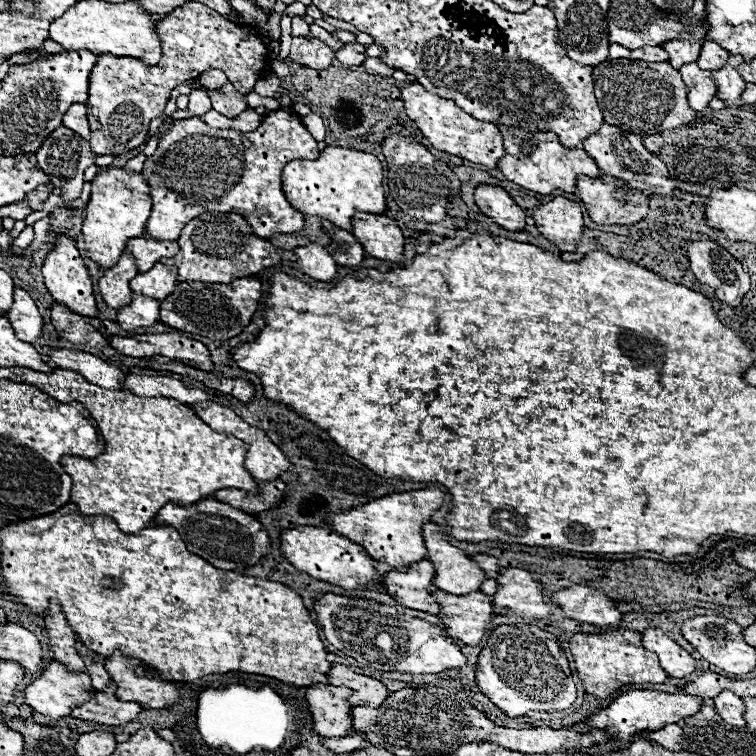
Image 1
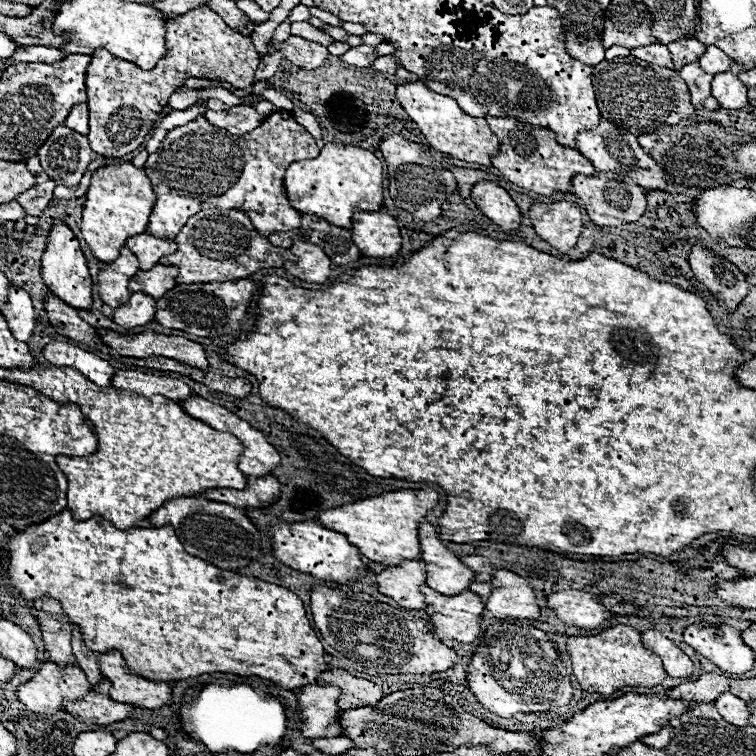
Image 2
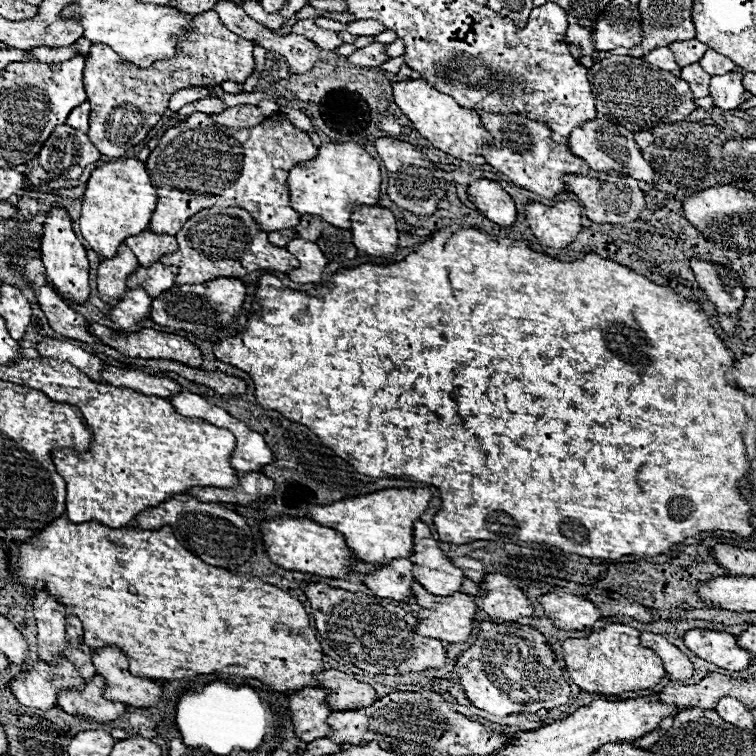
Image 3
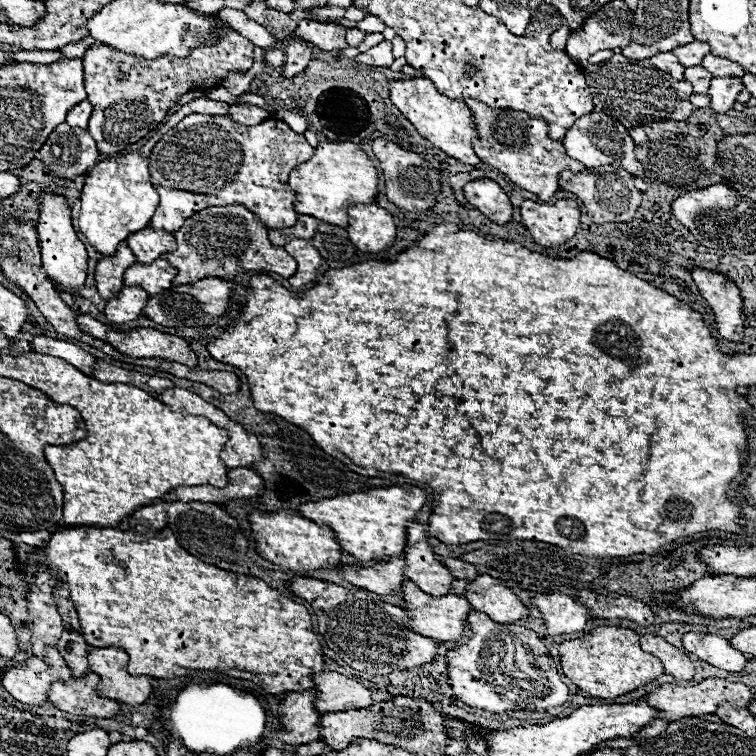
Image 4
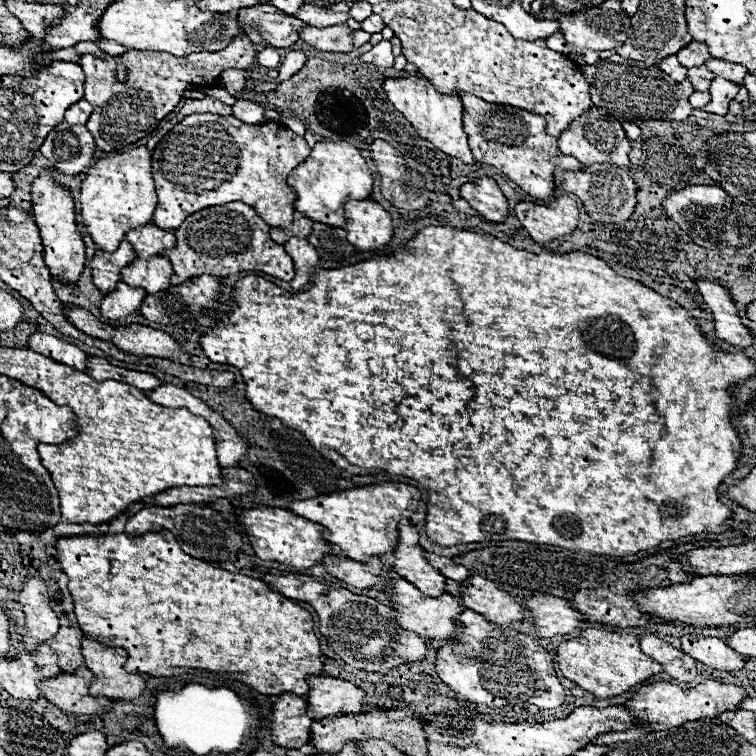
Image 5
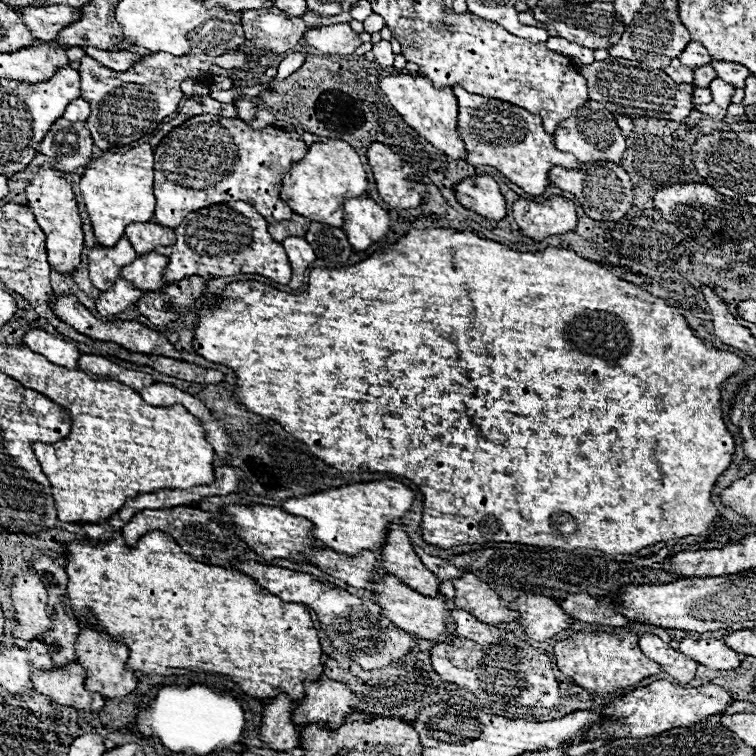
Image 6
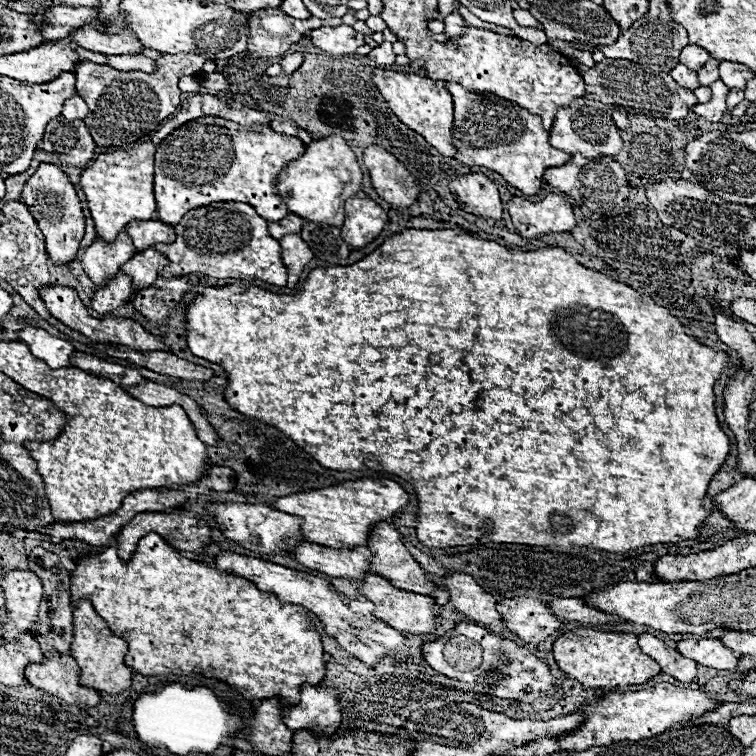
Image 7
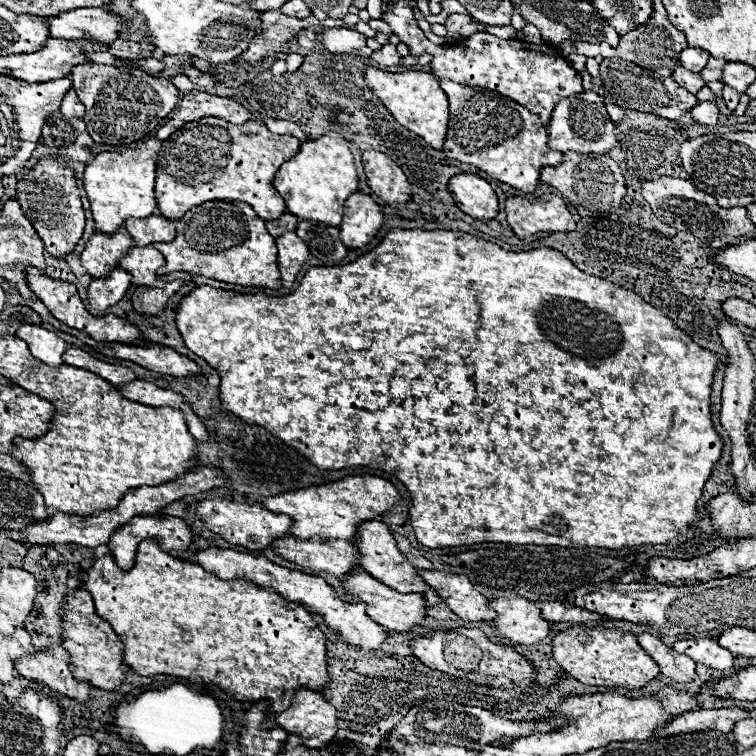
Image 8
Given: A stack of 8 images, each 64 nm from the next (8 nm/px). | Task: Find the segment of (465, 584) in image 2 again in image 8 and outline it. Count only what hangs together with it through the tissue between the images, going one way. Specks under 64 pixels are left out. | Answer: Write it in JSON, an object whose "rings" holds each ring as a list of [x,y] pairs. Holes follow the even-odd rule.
{"rings":[[[370,520],[370,522],[360,524],[356,546],[362,552],[362,568],[370,576],[374,576],[376,580],[382,580],[384,584],[388,584],[394,590],[404,592],[404,594],[408,594],[408,592],[426,592],[430,588],[428,584],[424,584],[424,580],[420,580],[416,568],[410,564],[410,560],[398,550],[394,536],[392,536],[390,528],[384,522]]]}

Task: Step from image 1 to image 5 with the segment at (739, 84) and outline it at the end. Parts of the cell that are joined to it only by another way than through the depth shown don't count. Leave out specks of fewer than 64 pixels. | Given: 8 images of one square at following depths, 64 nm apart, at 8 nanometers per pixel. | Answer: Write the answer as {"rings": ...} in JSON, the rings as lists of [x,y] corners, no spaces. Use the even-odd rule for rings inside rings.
{"rings":[[[714,78],[712,84],[710,84],[712,100],[710,100],[710,104],[704,106],[704,110],[712,112],[712,114],[726,116],[728,114],[728,104],[734,100],[738,90],[740,90],[738,84],[732,84],[730,80],[724,80],[724,78]]]}

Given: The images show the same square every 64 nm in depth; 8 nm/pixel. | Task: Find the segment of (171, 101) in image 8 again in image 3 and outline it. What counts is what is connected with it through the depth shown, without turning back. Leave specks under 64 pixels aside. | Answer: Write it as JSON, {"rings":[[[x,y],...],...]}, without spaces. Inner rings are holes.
{"rings":[[[214,10],[200,12],[192,16],[192,26],[186,28],[186,36],[178,40],[178,50],[176,56],[158,60],[150,68],[138,68],[130,62],[124,62],[120,56],[112,52],[112,48],[104,44],[94,44],[92,50],[86,56],[86,68],[84,68],[84,88],[88,94],[88,102],[92,104],[90,110],[90,130],[88,138],[92,144],[98,148],[108,158],[120,158],[124,156],[130,148],[140,144],[148,132],[158,124],[162,114],[168,110],[168,100],[174,92],[180,88],[190,88],[190,86],[206,86],[206,84],[222,84],[226,80],[244,84],[246,78],[254,72],[254,54],[252,54],[254,42],[244,40],[230,32],[224,22],[216,16]]]}

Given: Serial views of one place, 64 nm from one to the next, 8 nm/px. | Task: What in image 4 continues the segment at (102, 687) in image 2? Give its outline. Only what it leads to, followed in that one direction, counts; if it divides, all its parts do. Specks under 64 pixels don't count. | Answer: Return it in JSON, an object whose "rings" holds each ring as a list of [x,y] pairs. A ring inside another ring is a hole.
{"rings":[[[90,672],[86,678],[72,678],[68,682],[56,682],[50,686],[50,702],[68,714],[90,718],[112,718],[118,714],[120,704],[96,694],[100,676]]]}

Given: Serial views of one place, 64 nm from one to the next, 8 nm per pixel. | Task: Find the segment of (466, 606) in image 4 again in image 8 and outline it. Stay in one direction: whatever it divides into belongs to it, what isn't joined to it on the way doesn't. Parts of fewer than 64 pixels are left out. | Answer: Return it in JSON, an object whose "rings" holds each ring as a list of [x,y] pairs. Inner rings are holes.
{"rings":[[[356,568],[352,574],[348,574],[344,584],[346,584],[346,590],[352,598],[358,598],[358,600],[368,604],[366,614],[372,620],[376,620],[380,626],[384,626],[392,632],[412,632],[412,630],[422,632],[424,630],[424,626],[420,624],[426,618],[426,600],[422,594],[402,594],[402,592],[382,584],[380,580],[372,578],[362,568]]]}

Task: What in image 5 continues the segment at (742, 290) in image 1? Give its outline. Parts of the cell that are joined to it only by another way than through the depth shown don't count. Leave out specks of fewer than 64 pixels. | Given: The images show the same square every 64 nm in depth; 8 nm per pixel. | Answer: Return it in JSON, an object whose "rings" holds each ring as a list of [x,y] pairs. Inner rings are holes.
{"rings":[[[698,278],[696,286],[700,288],[700,294],[704,296],[706,304],[710,306],[714,314],[716,324],[716,336],[728,344],[746,348],[752,344],[748,328],[740,322],[740,316],[736,312],[736,304],[730,296],[730,290],[720,280],[706,280]]]}

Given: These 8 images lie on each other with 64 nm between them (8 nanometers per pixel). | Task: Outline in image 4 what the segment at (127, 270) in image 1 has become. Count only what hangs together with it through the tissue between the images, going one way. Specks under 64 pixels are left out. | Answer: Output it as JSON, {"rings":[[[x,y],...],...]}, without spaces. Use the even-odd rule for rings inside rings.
{"rings":[[[120,244],[114,256],[104,256],[96,264],[96,286],[98,294],[104,300],[112,300],[120,294],[120,288],[124,286],[124,270],[130,268],[136,262],[132,256],[128,244]]]}

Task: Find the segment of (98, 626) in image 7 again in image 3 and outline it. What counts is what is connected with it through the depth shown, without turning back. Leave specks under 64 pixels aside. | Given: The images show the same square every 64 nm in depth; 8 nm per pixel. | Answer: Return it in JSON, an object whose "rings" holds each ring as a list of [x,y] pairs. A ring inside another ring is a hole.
{"rings":[[[108,646],[96,650],[92,662],[100,676],[106,680],[104,696],[108,700],[120,700],[126,706],[150,708],[162,700],[162,684],[148,678],[136,678],[128,672],[128,658],[122,650]]]}

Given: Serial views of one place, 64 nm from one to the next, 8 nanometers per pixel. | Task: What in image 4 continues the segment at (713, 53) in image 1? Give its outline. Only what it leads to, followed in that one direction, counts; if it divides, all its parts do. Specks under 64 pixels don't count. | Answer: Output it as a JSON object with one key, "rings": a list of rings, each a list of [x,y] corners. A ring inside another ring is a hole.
{"rings":[[[704,56],[702,60],[702,66],[712,72],[712,76],[744,76],[744,70],[740,64],[732,62],[732,60],[726,60],[726,58],[720,58],[720,56]]]}

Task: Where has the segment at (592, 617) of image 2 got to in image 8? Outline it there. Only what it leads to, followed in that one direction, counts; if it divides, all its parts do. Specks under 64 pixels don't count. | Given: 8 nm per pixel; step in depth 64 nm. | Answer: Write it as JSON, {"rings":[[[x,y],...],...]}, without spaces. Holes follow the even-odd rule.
{"rings":[[[498,598],[490,606],[498,614],[494,620],[496,634],[510,638],[512,644],[536,644],[552,630],[552,622],[540,616],[536,602],[526,598]]]}

